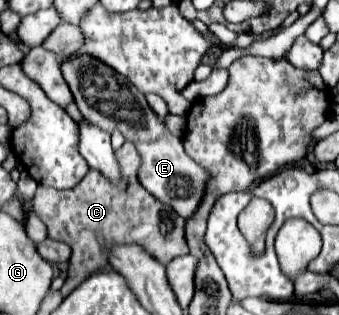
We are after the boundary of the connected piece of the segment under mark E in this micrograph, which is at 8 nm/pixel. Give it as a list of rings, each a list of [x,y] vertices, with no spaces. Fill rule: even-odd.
[[[91,56],[65,60],[61,70],[79,112],[105,132],[121,130],[125,140],[135,144],[137,152],[143,158],[139,172],[141,184],[153,196],[157,196],[159,202],[171,206],[179,216],[189,218],[197,210],[209,174],[199,164],[189,160],[181,140],[173,136],[165,128],[163,120],[149,108],[145,94],[137,92],[137,88],[133,88],[133,84],[129,84],[125,76],[113,72],[113,68],[101,64],[99,60],[93,60]]]

